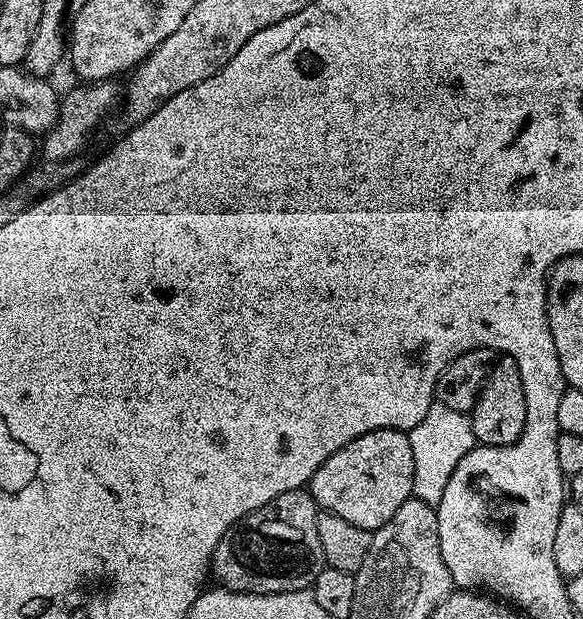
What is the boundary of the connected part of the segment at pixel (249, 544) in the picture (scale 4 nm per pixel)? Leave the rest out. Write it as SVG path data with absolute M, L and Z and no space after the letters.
M305 488L281 494L263 504L263 508L251 512L229 529L215 548L211 574L214 579L217 577L216 585L240 594L282 594L310 589L315 576L326 567L323 544L319 544L318 513L317 501Z

